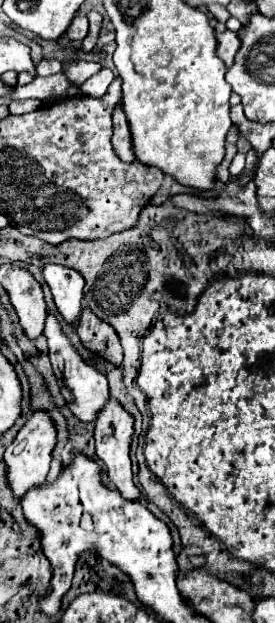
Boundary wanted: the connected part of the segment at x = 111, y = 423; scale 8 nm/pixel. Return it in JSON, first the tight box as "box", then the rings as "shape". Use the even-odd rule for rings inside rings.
{"box":[94,399,142,501],"shape":[[[114,399],[108,401],[106,409],[102,409],[100,417],[96,419],[96,429],[94,429],[94,439],[96,439],[96,455],[106,463],[108,477],[112,485],[120,491],[120,495],[128,501],[140,501],[142,495],[138,487],[132,481],[132,469],[130,469],[130,443],[132,443],[132,433],[134,433],[134,417],[124,411]]]}

